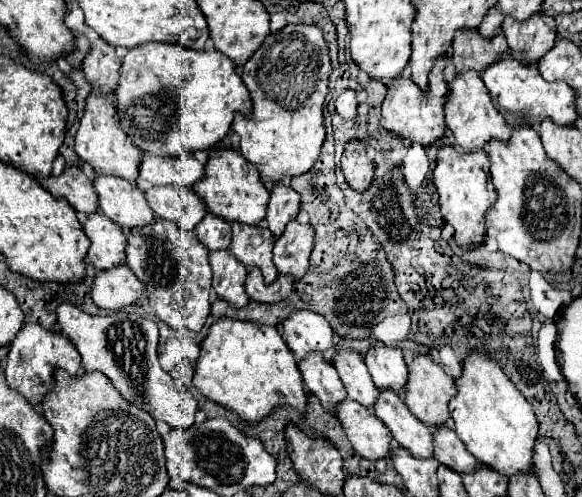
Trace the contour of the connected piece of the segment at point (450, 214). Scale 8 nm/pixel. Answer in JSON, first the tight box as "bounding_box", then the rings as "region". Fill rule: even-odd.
{"bounding_box":[433,146,495,246],"region":[[[441,146],[437,152],[437,166],[433,170],[433,184],[439,192],[441,216],[455,228],[455,240],[461,246],[483,242],[485,212],[495,202],[495,188],[489,178],[489,158],[483,150],[461,152],[457,146]]]}

